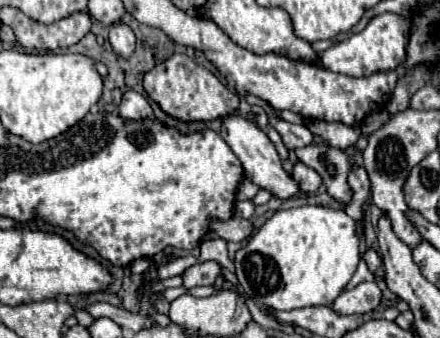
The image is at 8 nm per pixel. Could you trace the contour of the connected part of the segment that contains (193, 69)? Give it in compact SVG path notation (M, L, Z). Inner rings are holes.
M175 53L147 71L143 77L143 89L167 115L185 123L221 119L237 113L239 109L239 95L227 89L227 85L215 73L201 67L185 53Z

